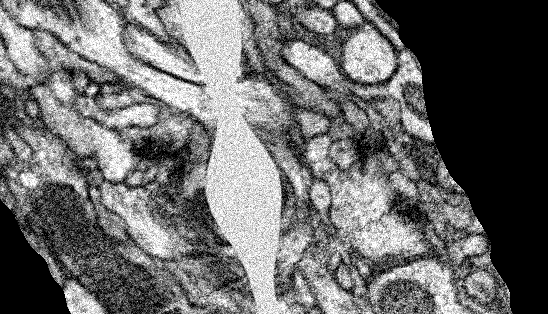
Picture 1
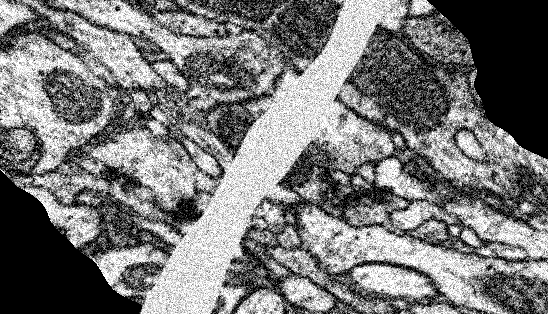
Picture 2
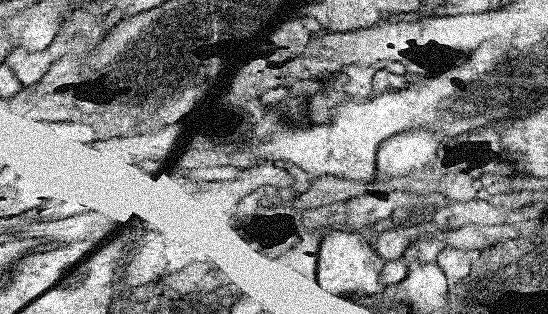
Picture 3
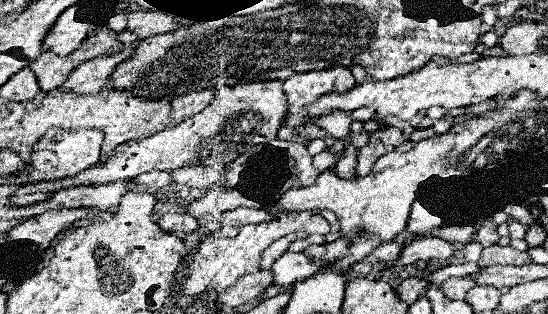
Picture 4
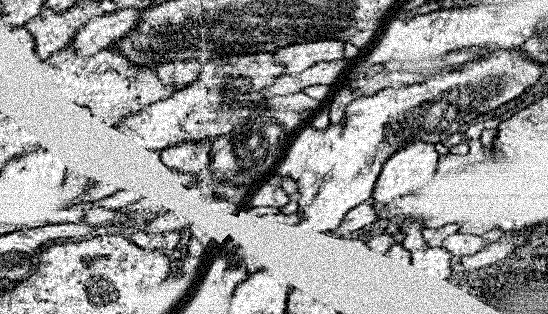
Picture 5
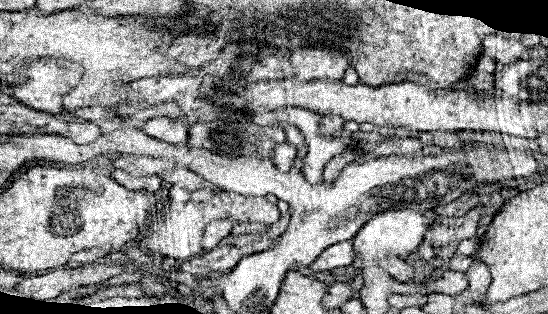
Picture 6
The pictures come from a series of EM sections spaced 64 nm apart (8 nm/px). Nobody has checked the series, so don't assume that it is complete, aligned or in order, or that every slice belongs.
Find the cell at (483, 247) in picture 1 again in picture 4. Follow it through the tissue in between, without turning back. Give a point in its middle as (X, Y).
(99, 277)

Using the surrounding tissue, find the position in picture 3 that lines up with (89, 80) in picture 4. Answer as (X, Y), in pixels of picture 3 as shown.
(72, 72)

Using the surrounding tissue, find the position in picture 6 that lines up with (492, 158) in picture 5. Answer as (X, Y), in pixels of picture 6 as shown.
(482, 240)

